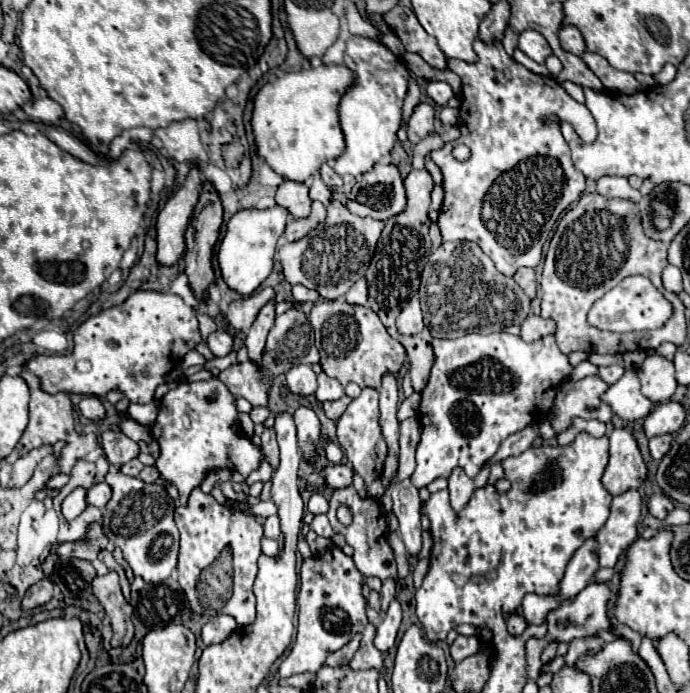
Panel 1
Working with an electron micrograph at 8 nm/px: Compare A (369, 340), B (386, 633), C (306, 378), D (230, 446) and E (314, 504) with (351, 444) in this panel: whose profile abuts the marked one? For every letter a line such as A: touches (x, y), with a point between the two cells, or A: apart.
A: touches (370, 387)
B: apart
C: apart
D: apart
E: apart

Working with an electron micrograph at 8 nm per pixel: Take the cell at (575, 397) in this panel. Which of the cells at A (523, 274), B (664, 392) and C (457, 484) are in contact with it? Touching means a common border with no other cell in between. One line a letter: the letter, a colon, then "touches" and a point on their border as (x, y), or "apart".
A: apart
B: apart
C: apart

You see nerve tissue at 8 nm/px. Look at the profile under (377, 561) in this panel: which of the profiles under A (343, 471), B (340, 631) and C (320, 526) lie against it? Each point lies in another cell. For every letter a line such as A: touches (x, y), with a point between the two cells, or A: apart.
A: touches (343, 486)
B: touches (357, 568)
C: touches (329, 523)

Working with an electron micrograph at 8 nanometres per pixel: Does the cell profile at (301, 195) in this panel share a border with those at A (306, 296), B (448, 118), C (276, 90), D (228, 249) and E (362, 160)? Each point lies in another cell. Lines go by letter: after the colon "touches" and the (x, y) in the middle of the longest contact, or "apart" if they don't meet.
A: apart
B: apart
C: touches (294, 180)
D: touches (284, 208)
E: apart

